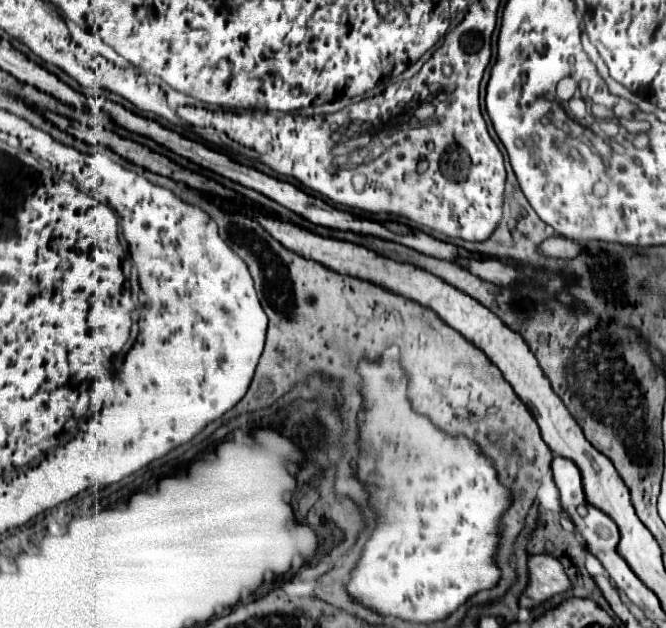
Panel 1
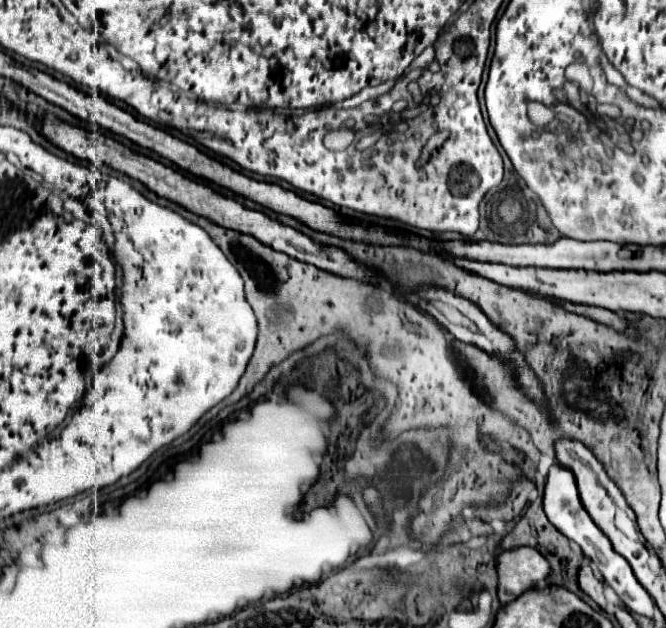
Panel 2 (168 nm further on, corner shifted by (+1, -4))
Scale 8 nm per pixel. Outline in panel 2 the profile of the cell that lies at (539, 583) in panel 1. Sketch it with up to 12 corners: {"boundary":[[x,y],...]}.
{"boundary":[[532,547],[502,549],[496,559],[504,605],[540,587],[550,565]]}

